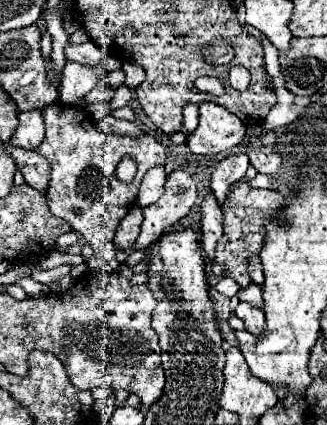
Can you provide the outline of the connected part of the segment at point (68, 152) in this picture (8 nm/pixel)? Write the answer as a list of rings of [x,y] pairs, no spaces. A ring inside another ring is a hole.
[[[54,103],[44,107],[42,115],[46,139],[42,147],[38,147],[38,153],[44,155],[52,165],[50,187],[46,193],[48,207],[56,217],[66,219],[72,229],[78,231],[88,245],[92,245],[94,255],[87,260],[89,272],[117,271],[116,247],[112,243],[114,233],[134,205],[144,173],[156,165],[166,165],[166,149],[152,135],[144,135],[140,139],[106,135],[94,125],[94,119],[84,109],[74,105]],[[130,153],[134,153],[138,173],[134,181],[126,185],[114,177],[114,171]]]

